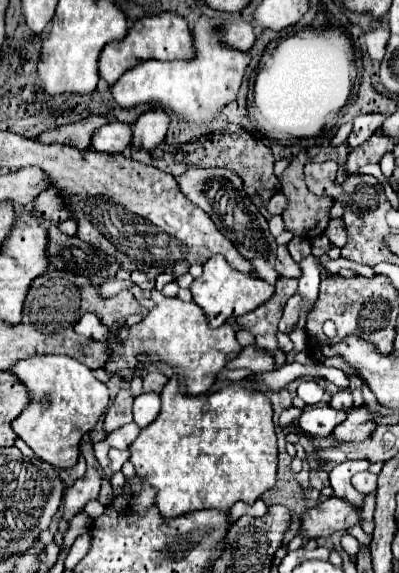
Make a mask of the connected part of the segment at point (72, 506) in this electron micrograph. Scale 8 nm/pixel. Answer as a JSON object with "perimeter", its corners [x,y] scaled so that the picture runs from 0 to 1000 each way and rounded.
{"perimeter":[[[216,771],[206,775],[201,782],[216,796],[216,806],[221,806],[221,820],[211,827],[211,834],[190,838],[175,852],[165,852],[165,862],[160,862],[160,890],[155,890],[155,904],[165,911],[175,911],[226,873],[241,873],[246,869],[246,859],[251,859],[251,827],[236,820],[236,785],[231,785],[231,771]]]}

